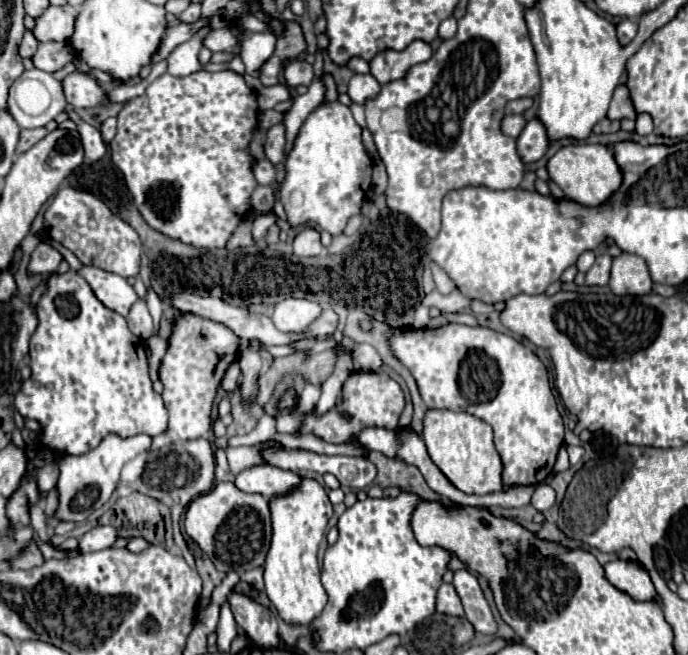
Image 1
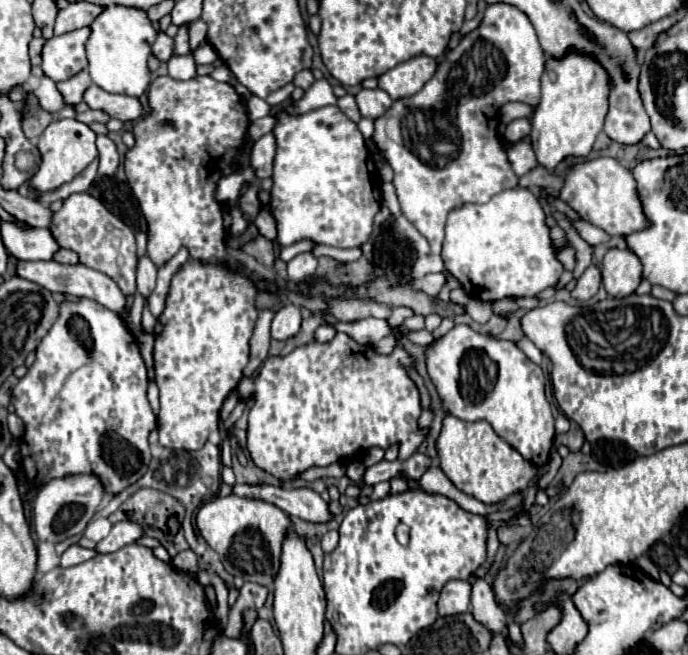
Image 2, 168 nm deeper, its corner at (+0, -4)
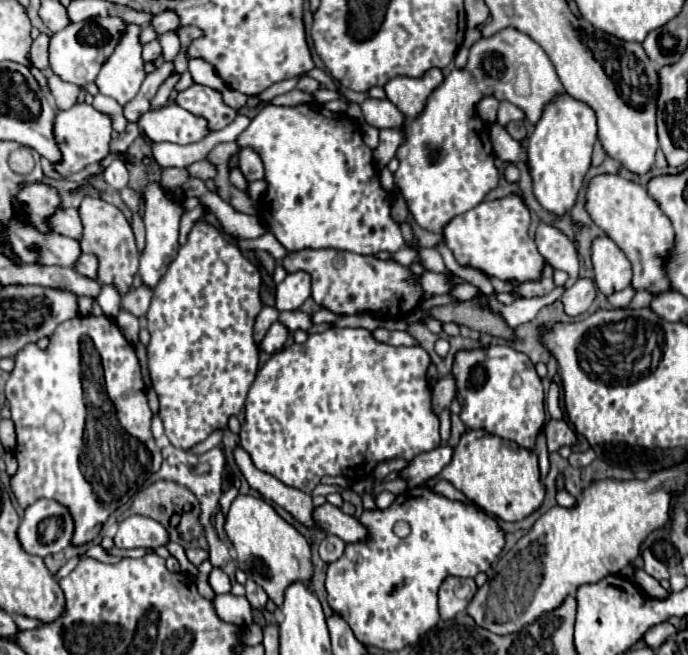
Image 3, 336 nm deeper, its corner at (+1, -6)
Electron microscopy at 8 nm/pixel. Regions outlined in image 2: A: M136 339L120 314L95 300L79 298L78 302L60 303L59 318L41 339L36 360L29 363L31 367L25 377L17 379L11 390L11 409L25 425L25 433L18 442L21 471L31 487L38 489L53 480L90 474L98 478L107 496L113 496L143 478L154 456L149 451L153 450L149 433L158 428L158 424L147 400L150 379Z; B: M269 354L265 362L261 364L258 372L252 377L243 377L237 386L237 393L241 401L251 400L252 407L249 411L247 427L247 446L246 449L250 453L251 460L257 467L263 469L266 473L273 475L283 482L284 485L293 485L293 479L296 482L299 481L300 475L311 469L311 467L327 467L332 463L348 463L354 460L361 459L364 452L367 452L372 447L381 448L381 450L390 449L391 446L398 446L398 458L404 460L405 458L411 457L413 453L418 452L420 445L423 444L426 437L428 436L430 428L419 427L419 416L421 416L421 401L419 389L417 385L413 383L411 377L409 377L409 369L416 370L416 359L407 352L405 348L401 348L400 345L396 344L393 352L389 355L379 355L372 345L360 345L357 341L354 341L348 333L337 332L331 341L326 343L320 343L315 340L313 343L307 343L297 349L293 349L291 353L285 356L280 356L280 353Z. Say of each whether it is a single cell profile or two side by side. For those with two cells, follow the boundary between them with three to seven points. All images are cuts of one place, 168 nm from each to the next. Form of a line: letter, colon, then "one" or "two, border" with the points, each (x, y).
A: one
B: one

